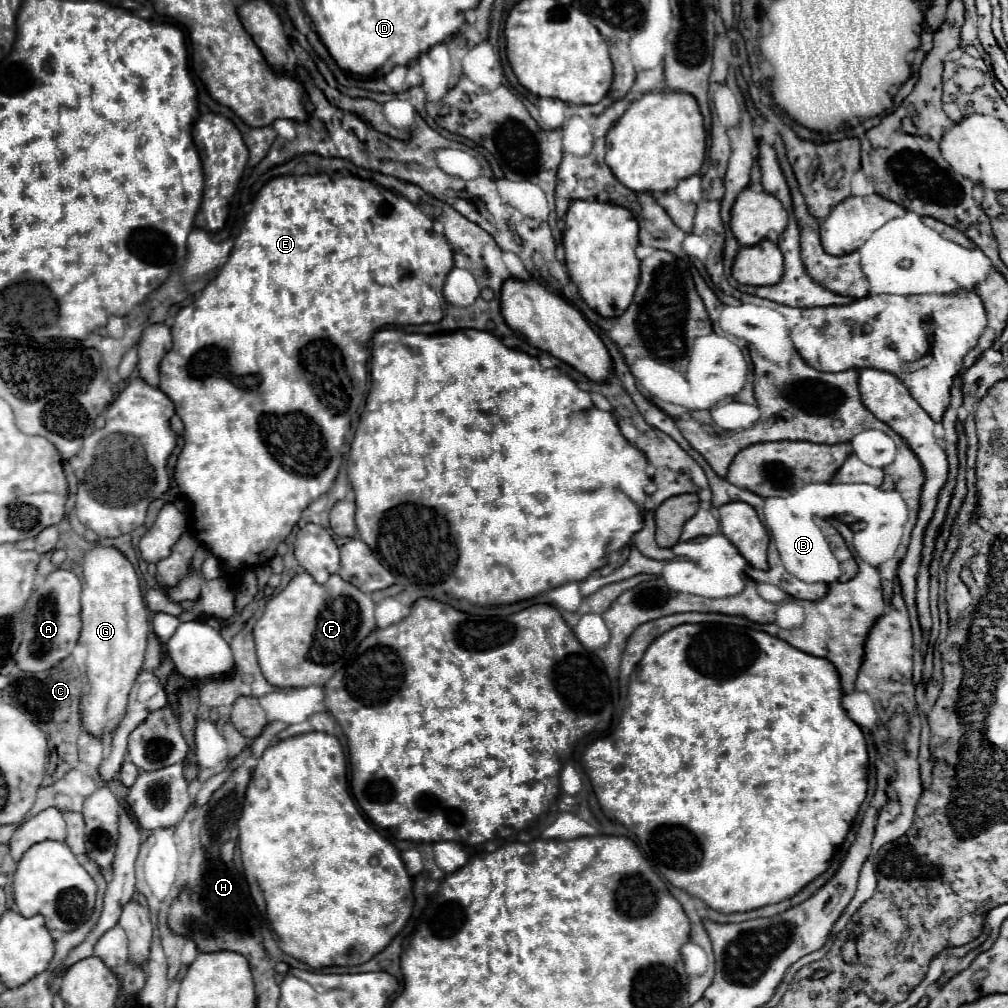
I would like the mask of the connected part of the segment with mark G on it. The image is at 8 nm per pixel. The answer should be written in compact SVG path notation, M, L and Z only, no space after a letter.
M99 545L89 549L83 557L83 577L83 629L79 643L87 649L85 665L91 689L81 699L81 721L89 733L103 735L107 729L117 727L125 715L127 695L141 671L151 627L137 571L117 547Z

